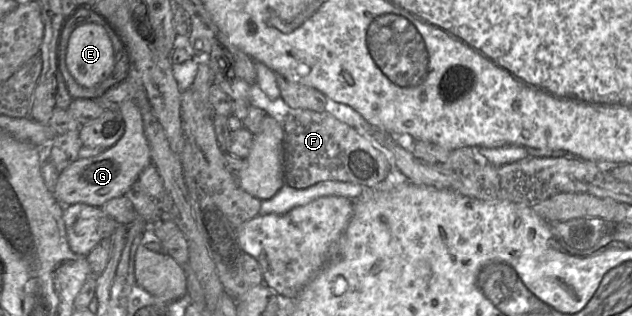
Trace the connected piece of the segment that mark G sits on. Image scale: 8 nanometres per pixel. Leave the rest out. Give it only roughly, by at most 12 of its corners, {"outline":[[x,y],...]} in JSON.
{"outline":[[121,103],[125,131],[60,173],[62,206],[102,207],[152,163],[139,107]]}

